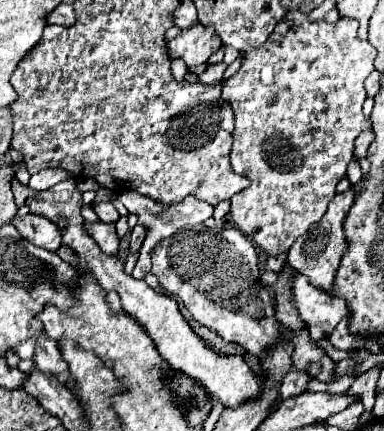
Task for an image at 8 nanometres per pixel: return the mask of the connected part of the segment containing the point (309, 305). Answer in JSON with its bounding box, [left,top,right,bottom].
[293,275,349,341]

